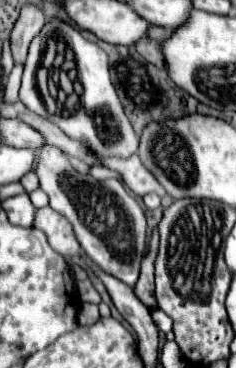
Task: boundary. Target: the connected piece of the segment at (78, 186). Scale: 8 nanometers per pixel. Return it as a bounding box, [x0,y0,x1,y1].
[35,144,147,288]

